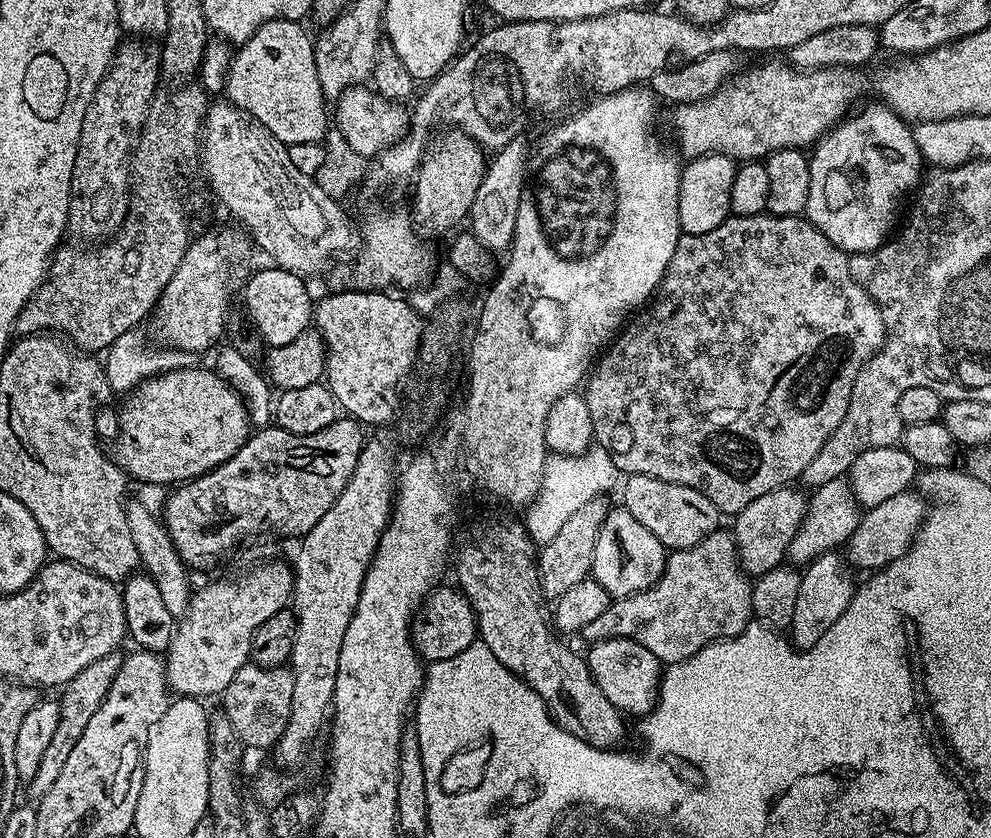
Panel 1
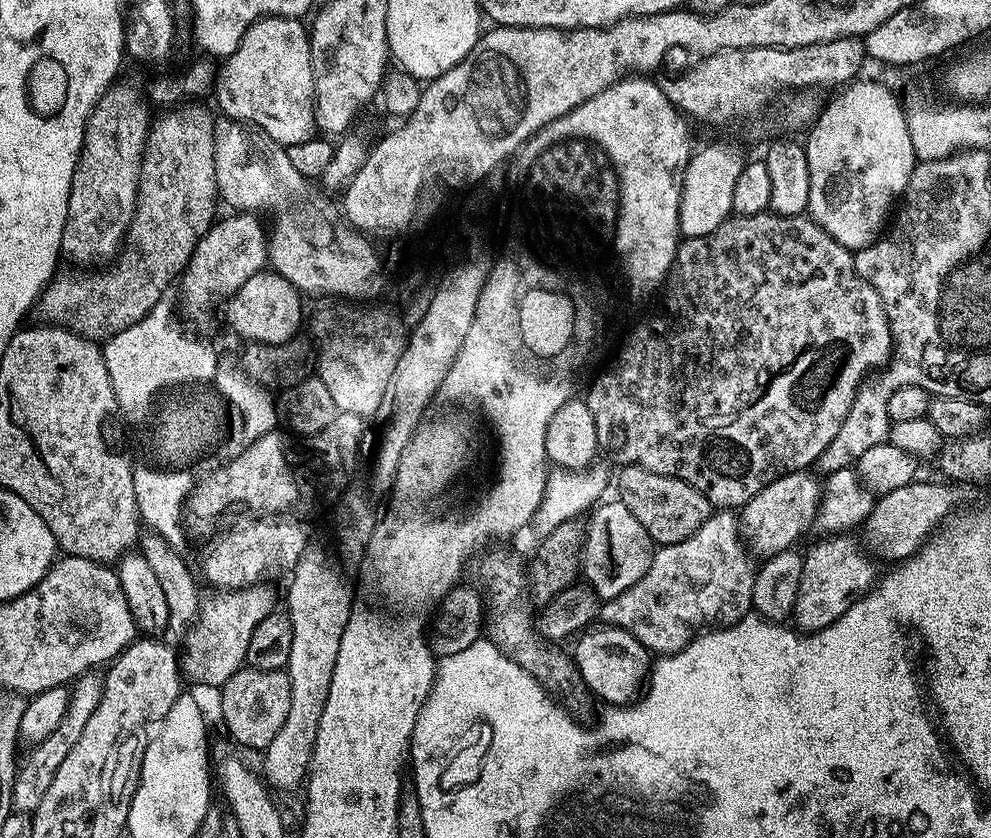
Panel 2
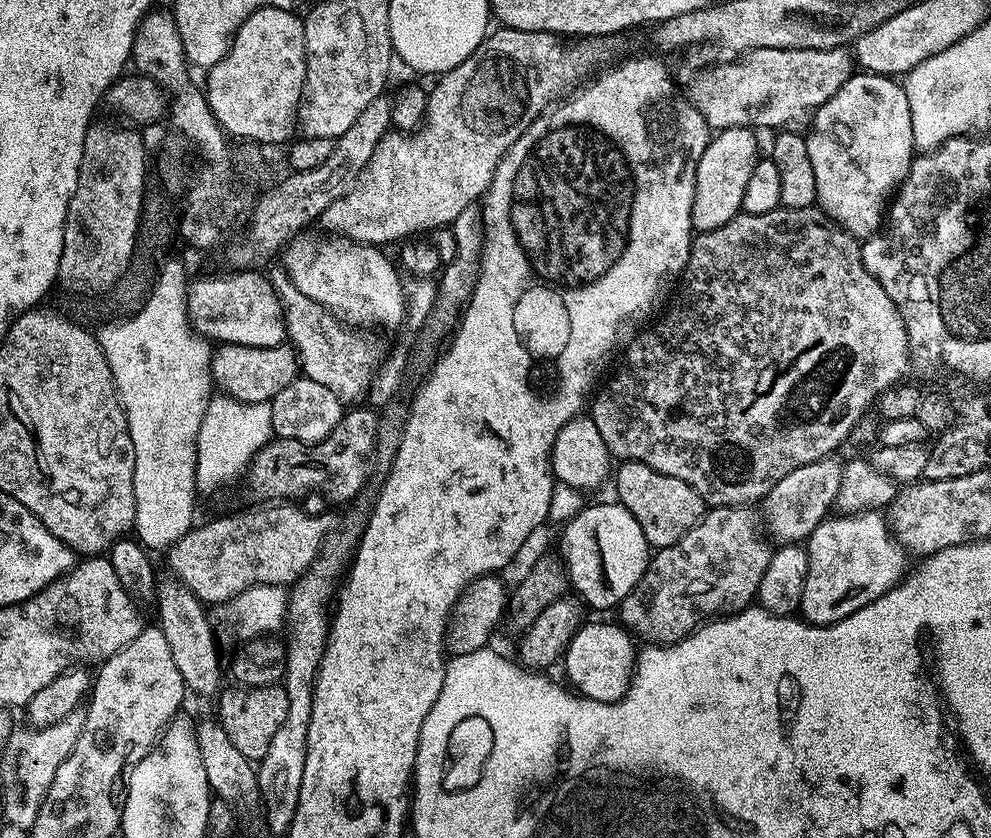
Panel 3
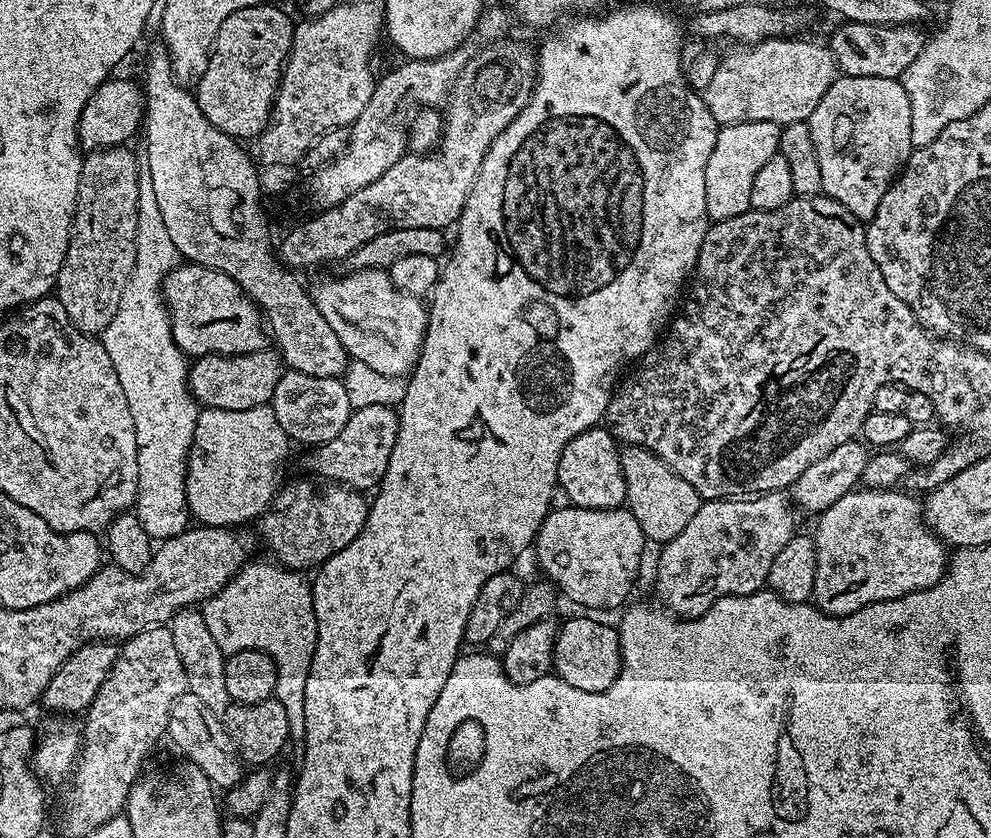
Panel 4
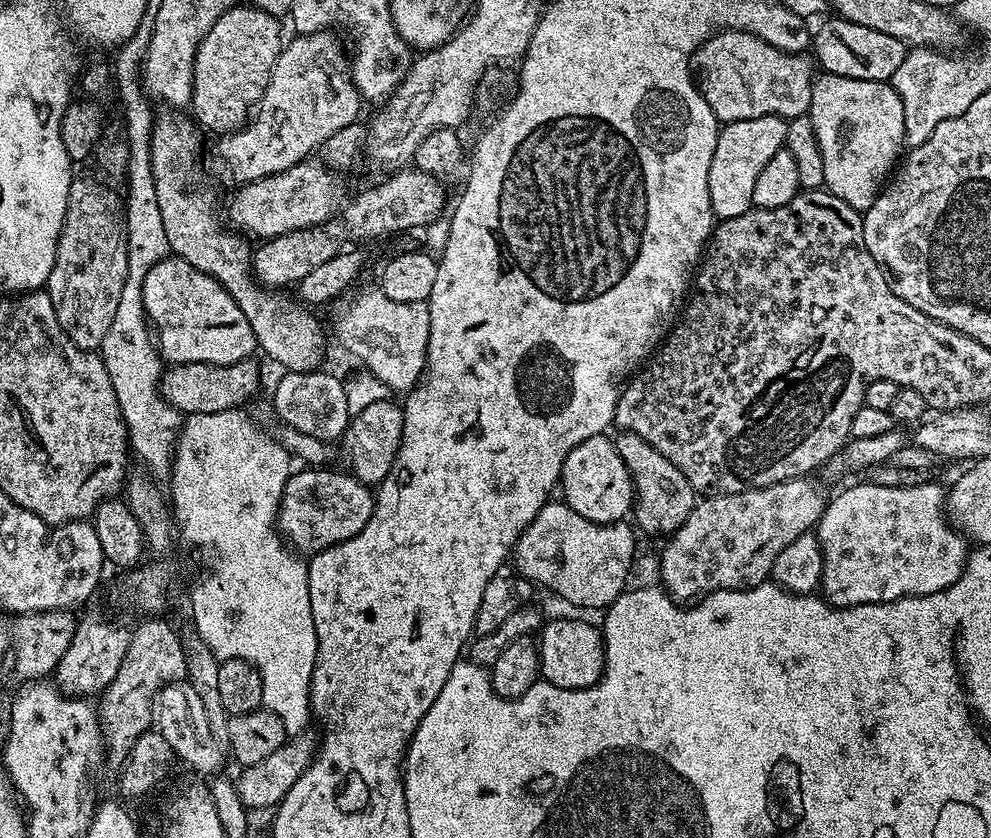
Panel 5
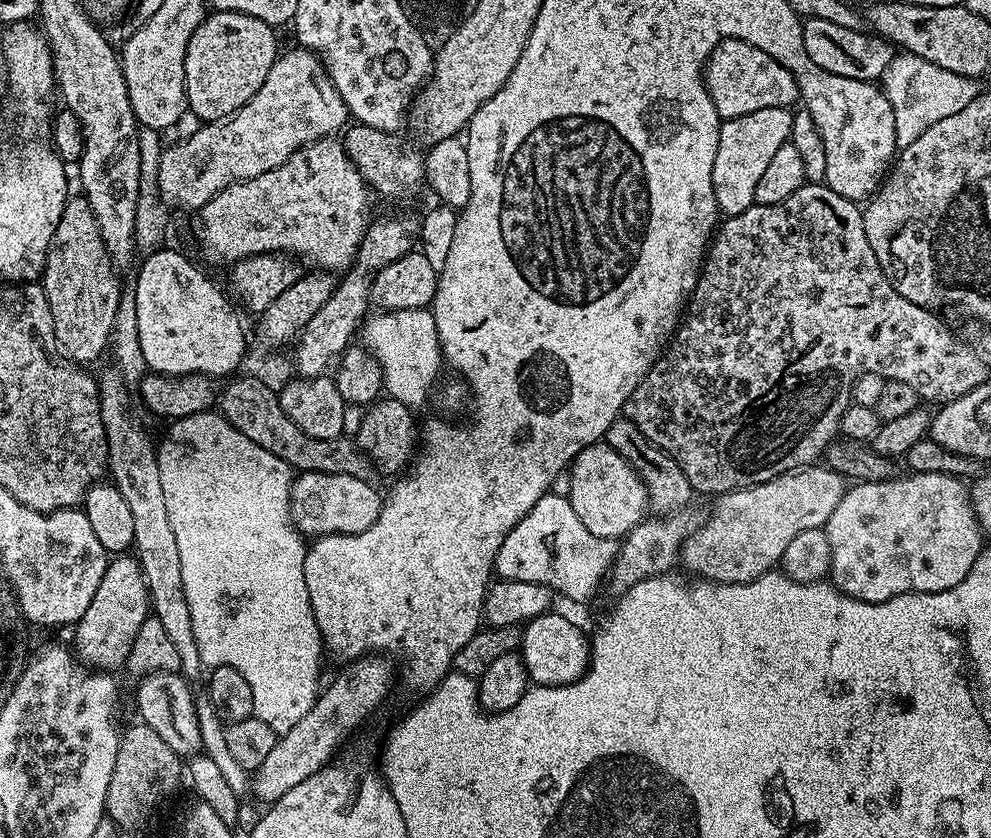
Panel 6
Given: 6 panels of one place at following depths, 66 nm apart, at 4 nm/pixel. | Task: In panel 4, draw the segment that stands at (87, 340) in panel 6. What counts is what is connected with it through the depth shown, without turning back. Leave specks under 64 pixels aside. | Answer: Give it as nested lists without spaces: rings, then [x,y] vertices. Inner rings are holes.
[[[131,147],[98,148],[83,157],[78,182],[76,209],[72,215],[72,229],[68,239],[66,258],[58,278],[54,295],[62,302],[62,310],[79,332],[100,334],[110,324],[118,307],[118,300],[130,279],[135,258],[135,218],[138,214],[138,180],[140,164]]]

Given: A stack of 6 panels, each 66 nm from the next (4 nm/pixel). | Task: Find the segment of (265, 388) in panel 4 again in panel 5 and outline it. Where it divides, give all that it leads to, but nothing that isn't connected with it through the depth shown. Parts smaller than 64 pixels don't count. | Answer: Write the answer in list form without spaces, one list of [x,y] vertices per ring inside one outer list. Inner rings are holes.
[[[255,359],[239,360],[233,364],[207,364],[190,362],[171,365],[163,373],[160,386],[164,399],[181,414],[218,414],[229,411],[230,406],[240,406],[260,388],[260,368]]]

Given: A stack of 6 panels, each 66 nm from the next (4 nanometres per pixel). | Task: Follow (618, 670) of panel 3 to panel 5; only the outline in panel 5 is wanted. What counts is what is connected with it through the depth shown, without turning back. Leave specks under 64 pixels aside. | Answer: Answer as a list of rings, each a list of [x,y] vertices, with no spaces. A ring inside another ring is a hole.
[[[552,620],[538,633],[540,675],[559,688],[578,690],[589,688],[600,681],[604,673],[604,638],[599,627],[584,620]]]

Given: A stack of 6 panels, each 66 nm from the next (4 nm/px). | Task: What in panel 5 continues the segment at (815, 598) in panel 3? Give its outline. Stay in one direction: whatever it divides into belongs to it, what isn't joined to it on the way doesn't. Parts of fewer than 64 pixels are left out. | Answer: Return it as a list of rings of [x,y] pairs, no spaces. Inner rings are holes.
[[[859,482],[853,488],[844,488],[836,497],[829,499],[824,505],[824,512],[820,515],[820,522],[814,531],[820,540],[824,561],[822,562],[822,578],[820,588],[823,599],[836,608],[853,608],[863,604],[885,604],[891,600],[898,600],[902,596],[925,596],[946,590],[964,573],[964,563],[968,560],[970,551],[969,541],[963,532],[957,530],[950,523],[946,515],[946,488],[945,485],[929,482],[918,486],[874,486],[867,482]]]

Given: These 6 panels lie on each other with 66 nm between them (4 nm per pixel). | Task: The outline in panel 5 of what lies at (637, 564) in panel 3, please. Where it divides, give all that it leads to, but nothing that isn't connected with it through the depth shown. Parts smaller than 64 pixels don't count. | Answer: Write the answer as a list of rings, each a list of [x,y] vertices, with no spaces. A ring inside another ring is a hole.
[[[549,502],[544,505],[538,518],[534,518],[534,522],[530,522],[530,526],[526,526],[526,530],[521,534],[514,549],[514,560],[520,563],[519,571],[529,580],[539,587],[541,584],[542,587],[557,592],[566,603],[573,604],[576,608],[606,610],[624,593],[629,583],[628,571],[631,570],[632,559],[636,556],[635,535],[637,536],[637,533],[631,523],[595,524],[582,518],[582,514],[570,510],[563,502]]]

